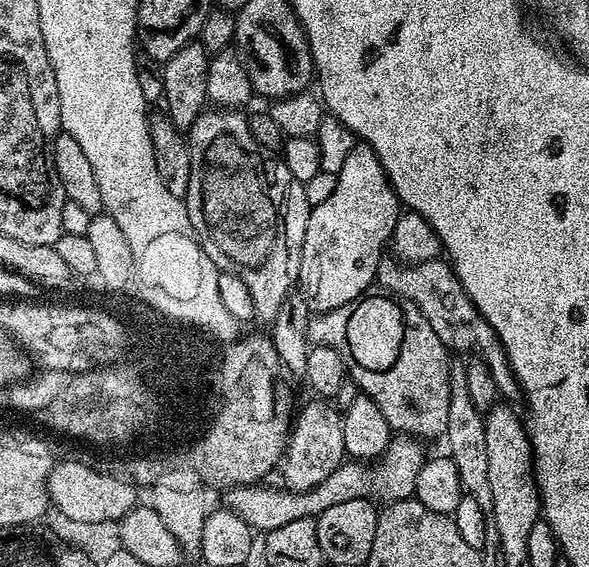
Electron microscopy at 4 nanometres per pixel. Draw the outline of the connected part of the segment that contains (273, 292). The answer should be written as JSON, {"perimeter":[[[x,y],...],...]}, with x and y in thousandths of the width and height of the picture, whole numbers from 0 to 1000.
{"perimeter":[[[355,190],[317,229],[316,247],[323,259],[323,330],[309,353],[346,451],[368,476],[404,485],[431,526],[436,561],[462,570],[509,492],[513,429],[526,374],[516,321],[499,316],[482,282],[431,245],[421,206],[401,192]]]}

